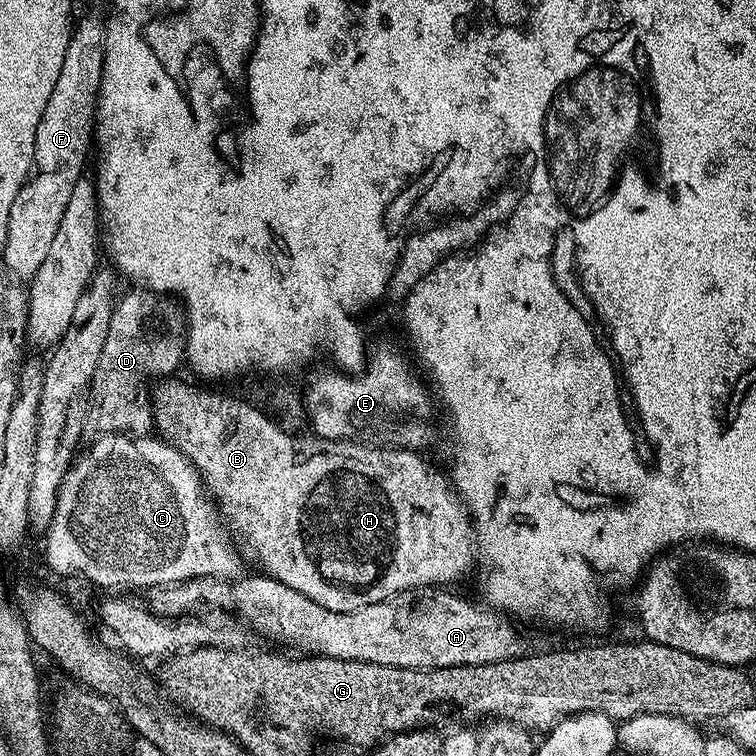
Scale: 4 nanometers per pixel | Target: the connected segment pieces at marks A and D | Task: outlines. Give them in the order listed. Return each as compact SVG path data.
M241 575L228 582L217 582L212 578L202 580L185 580L183 584L166 584L153 588L147 593L147 607L161 618L184 618L191 608L199 606L203 600L213 600L220 608L229 608L241 616L239 619L253 633L265 636L276 644L289 644L292 648L301 648L304 654L319 654L338 658L339 660L357 660L358 662L374 662L378 666L394 666L395 668L449 668L450 666L478 666L515 660L525 655L524 636L516 632L517 625L505 613L483 603L475 604L464 596L455 596L448 592L447 587L433 586L430 588L411 588L402 590L382 602L374 602L370 606L362 606L353 612L335 612L326 610L326 606L318 606L306 594L298 594L298 590L290 590L273 576Z
M132 290L117 299L110 318L110 330L102 346L102 358L98 358L98 370L94 370L94 378L88 395L87 427L96 434L115 434L118 436L146 436L153 431L152 397L150 383L157 378L168 378L186 356L186 337L188 321L186 313L171 295L147 290Z

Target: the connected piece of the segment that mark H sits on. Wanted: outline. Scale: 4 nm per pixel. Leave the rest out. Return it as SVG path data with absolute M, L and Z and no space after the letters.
M328 468L328 472L308 488L308 496L304 496L304 504L300 504L296 536L300 536L300 548L304 548L308 564L312 564L312 572L316 572L328 588L364 596L364 592L372 592L372 588L388 576L388 568L392 568L392 560L396 560L396 548L400 548L400 520L396 520L396 508L392 508L392 500L388 500L388 492L384 492L384 484L380 484L376 476L356 472L356 468Z

